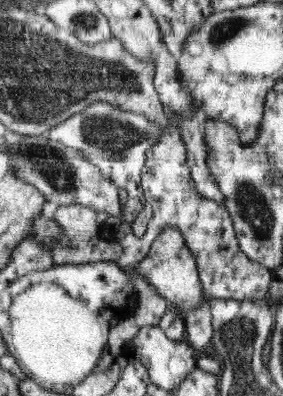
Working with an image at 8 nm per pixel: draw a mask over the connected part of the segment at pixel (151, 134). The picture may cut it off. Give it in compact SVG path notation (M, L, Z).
M97 101L54 126L46 137L82 151L88 160L99 167L105 178L118 186L119 194L123 194L123 205L119 214L115 215L119 222L132 223L139 216L147 204L141 186L141 170L147 164L149 148L161 138L157 123L151 123L143 113L122 111L107 101Z

